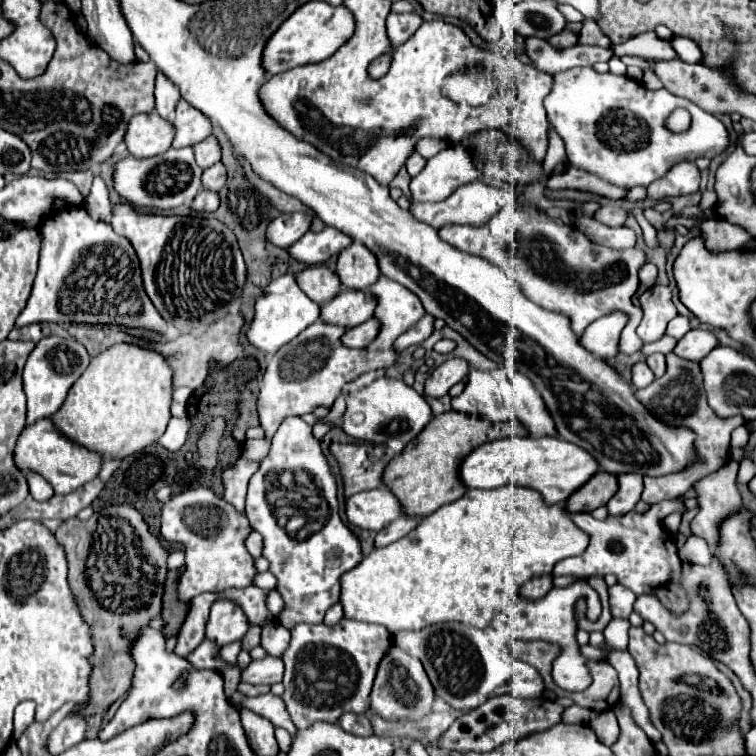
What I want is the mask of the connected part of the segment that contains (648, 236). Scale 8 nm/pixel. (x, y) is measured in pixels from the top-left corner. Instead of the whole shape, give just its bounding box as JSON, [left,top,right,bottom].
[633,209,659,249]

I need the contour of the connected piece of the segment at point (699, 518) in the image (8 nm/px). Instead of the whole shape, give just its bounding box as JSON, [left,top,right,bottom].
[689,461,741,549]

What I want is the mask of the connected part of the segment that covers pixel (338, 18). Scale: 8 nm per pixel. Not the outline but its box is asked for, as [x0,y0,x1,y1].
[261,1,355,77]

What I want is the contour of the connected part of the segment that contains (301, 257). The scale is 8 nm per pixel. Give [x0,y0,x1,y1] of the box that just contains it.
[287,227,351,265]

